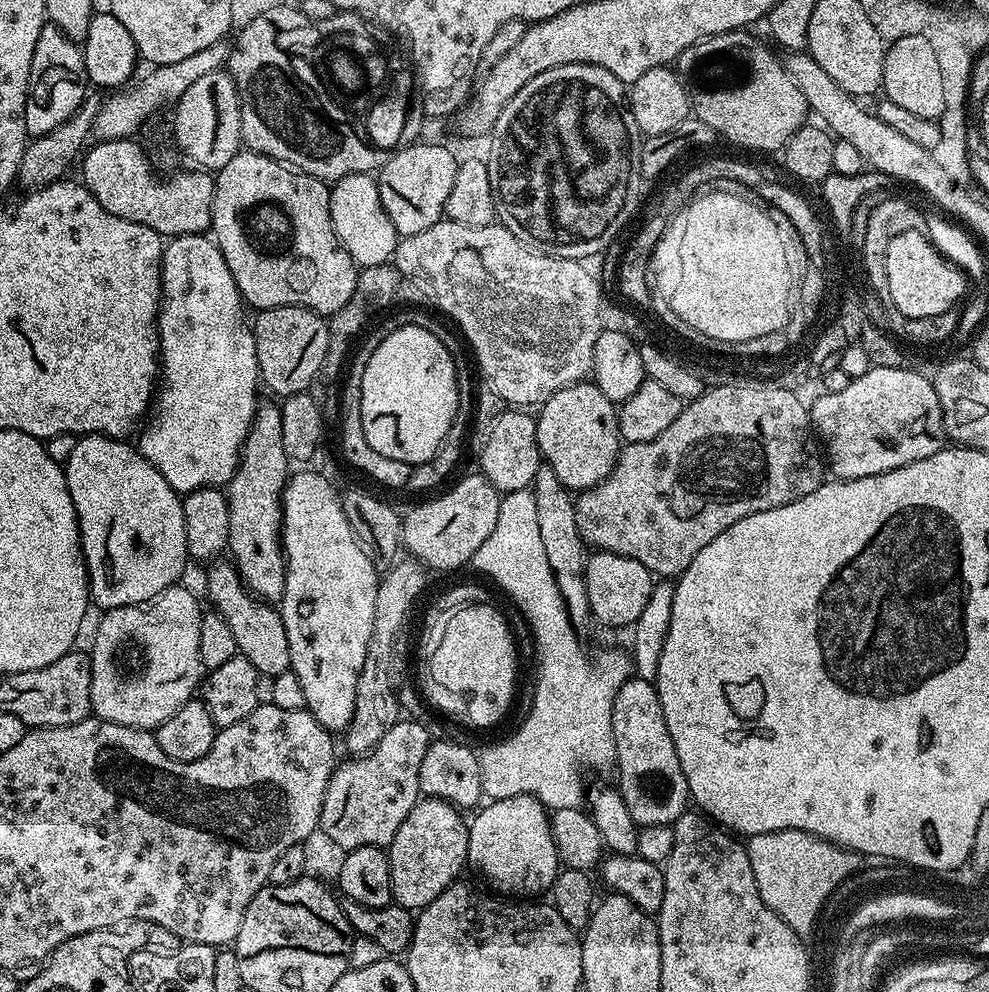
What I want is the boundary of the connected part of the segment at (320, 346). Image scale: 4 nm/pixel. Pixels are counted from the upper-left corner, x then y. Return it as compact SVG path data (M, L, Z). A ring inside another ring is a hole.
M302 306L266 308L255 315L256 320L254 316L250 327L263 387L268 387L279 398L308 392L328 353L328 320Z

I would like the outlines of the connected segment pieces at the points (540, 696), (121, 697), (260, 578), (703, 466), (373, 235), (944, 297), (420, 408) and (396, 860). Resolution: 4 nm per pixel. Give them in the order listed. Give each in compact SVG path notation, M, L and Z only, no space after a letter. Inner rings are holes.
M531 488L501 495L498 522L494 522L490 538L486 538L482 546L478 546L470 564L482 575L489 576L516 603L517 610L524 615L524 620L532 631L532 640L536 643L536 660L540 663L540 669L536 672L536 693L532 696L532 709L521 722L520 729L513 736L506 737L501 744L492 744L485 752L479 753L484 796L489 801L515 796L536 796L549 810L580 808L586 800L584 771L587 768L611 769L616 762L612 711L618 690L634 672L629 653L604 652L595 664L588 657L587 650L580 645L581 633L572 625L562 602L562 594L558 590L558 582L551 572L550 561L546 558L545 547L542 546L537 503Z
M180 587L162 590L162 594L141 604L109 608L101 615L104 617L96 628L96 637L90 647L90 702L95 719L131 728L155 730L187 700L197 695L202 684L202 669L198 658L198 626L202 607L190 589Z
M261 403L252 420L252 428L240 451L240 465L226 485L230 510L230 534L227 551L236 565L240 581L258 600L279 602L284 597L284 488L290 475L286 446L282 446L282 414L274 403Z
M778 389L776 391L776 418L750 418L750 422L724 422L730 418L718 418L718 416L700 416L700 410L694 410L692 416L686 414L681 407L678 418L658 434L650 442L634 442L624 444L620 449L620 457L616 459L616 465L612 467L612 473L601 484L595 484L592 488L586 488L575 497L577 526L585 545L602 552L622 554L626 558L634 558L634 562L642 562L646 570L656 578L678 578L694 562L694 554L702 550L702 546L714 542L722 530L734 526L734 522L742 522L750 514L758 514L762 510L774 510L778 506L786 506L795 500L801 500L806 494L814 494L826 480L826 460L818 447L817 437L814 435L812 418L806 404L796 397L797 393L790 389Z
M371 173L343 176L333 183L331 194L331 224L340 244L360 268L387 263L396 253L400 235L382 206L379 183Z
M904 232L890 240L886 246L886 271L888 300L908 320L929 319L956 308L965 299L964 272L938 251L923 232Z
M401 324L398 330L390 333L385 340L380 343L378 350L370 354L370 362L366 362L366 370L362 370L362 402L360 403L360 413L362 414L362 430L366 430L366 442L374 446L381 454L387 454L389 458L398 458L398 462L406 462L410 465L425 464L427 460L436 457L436 451L440 449L440 444L446 438L448 432L453 431L456 416L460 406L460 391L456 385L456 367L452 361L452 351L440 341L435 332L426 330L417 324Z
M421 798L417 800L406 822L398 826L391 844L387 845L392 898L402 908L425 908L442 890L457 883L459 874L468 864L468 824L463 820L461 809L444 800Z

